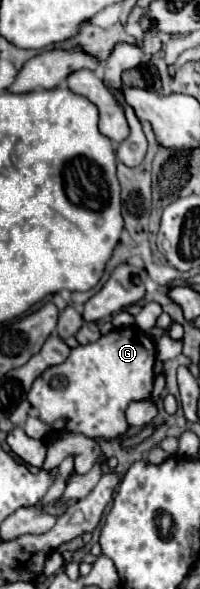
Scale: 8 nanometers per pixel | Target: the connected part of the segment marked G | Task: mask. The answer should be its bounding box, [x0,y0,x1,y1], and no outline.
[27,326,157,442]

